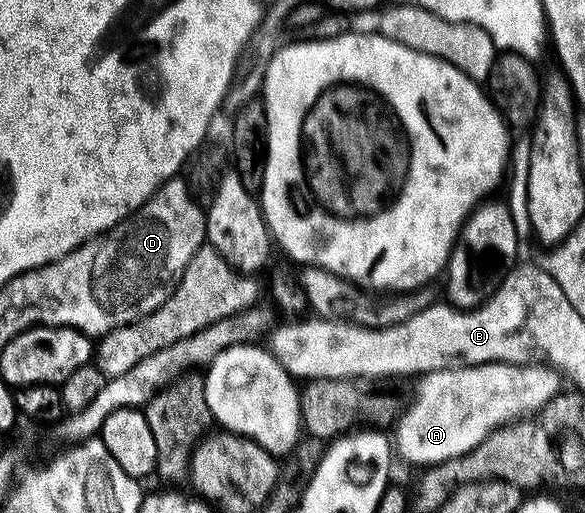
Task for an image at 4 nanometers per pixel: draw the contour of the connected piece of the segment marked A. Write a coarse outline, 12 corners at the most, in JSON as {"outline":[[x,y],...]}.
{"outline":[[473,364],[418,377],[394,451],[458,461],[528,415],[534,367]]}

